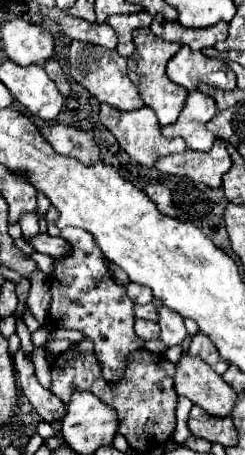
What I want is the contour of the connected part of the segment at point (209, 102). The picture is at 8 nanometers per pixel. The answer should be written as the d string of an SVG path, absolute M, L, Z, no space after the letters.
M200 90L188 92L188 100L184 110L180 112L180 118L176 124L162 128L162 134L168 132L170 138L182 136L186 140L186 146L196 152L208 152L214 144L214 136L206 128L206 122L218 114L216 102L202 94Z

